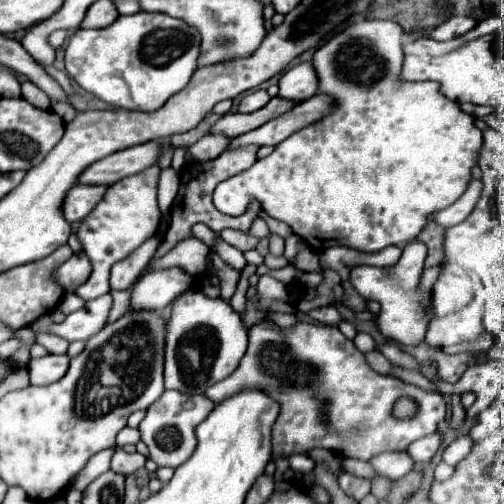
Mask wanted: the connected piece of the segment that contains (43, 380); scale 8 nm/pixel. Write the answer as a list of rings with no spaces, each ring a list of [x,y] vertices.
[[[47,355],[39,359],[31,359],[27,363],[27,371],[31,377],[31,385],[49,385],[59,381],[69,369],[67,355]]]

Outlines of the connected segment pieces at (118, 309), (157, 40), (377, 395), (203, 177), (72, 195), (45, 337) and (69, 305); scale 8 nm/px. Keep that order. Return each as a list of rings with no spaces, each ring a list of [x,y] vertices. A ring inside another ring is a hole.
[[[125,289],[125,291],[111,291],[111,297],[113,297],[113,309],[111,309],[109,323],[113,323],[115,319],[119,319],[121,315],[127,313],[127,301],[129,301],[129,297],[131,297],[131,289]]]
[[[145,13],[119,17],[105,29],[79,29],[65,49],[67,73],[101,101],[135,111],[155,111],[169,97],[179,93],[199,57],[199,31],[185,21],[165,13]]]
[[[263,321],[257,323],[249,331],[249,349],[241,359],[239,367],[227,379],[211,385],[211,389],[207,389],[205,395],[213,403],[219,403],[245,387],[261,389],[269,397],[279,401],[281,413],[273,425],[273,453],[283,453],[283,455],[307,453],[313,447],[321,447],[343,457],[369,461],[371,457],[383,451],[405,451],[409,443],[421,439],[423,435],[435,433],[439,423],[445,419],[443,395],[417,389],[415,385],[403,383],[397,377],[383,377],[375,373],[365,361],[365,355],[359,353],[353,341],[343,337],[343,333],[337,327],[317,327],[309,323],[297,323],[293,329],[279,329],[273,323],[263,323]],[[399,397],[411,397],[417,401],[419,413],[413,419],[399,421],[391,417],[393,403]]]
[[[247,145],[247,149],[227,149],[227,151],[223,151],[219,157],[211,159],[211,161],[191,161],[191,163],[185,163],[185,165],[183,165],[183,169],[179,171],[181,185],[179,185],[177,197],[173,199],[171,213],[169,213],[169,229],[171,229],[171,231],[169,231],[169,229],[165,231],[163,241],[161,241],[161,245],[159,245],[159,249],[155,251],[155,257],[153,257],[151,261],[155,261],[155,259],[163,257],[165,253],[169,253],[179,241],[183,241],[183,239],[187,239],[187,237],[193,237],[191,227],[193,227],[195,223],[205,223],[205,225],[211,227],[215,233],[221,233],[223,229],[249,231],[251,223],[255,221],[255,217],[257,217],[257,213],[259,213],[259,205],[253,203],[253,205],[249,207],[249,211],[245,211],[243,215],[239,215],[239,217],[229,217],[229,215],[223,215],[221,211],[215,209],[215,205],[213,205],[213,191],[215,191],[215,187],[217,187],[221,181],[225,181],[225,179],[229,179],[229,177],[233,177],[233,175],[237,175],[237,173],[249,169],[249,167],[255,163],[255,159],[257,159],[257,151],[259,151],[257,145]]]
[[[75,185],[67,197],[65,197],[65,203],[63,203],[63,213],[65,213],[65,219],[69,223],[77,223],[77,221],[83,221],[93,209],[95,205],[103,199],[107,187],[105,185]]]
[[[38,333],[36,342],[43,345],[49,353],[67,353],[67,347],[69,347],[69,341],[65,341],[63,337],[49,335],[49,333]]]
[[[65,293],[65,297],[63,297],[61,303],[59,303],[59,309],[61,309],[65,315],[69,315],[69,313],[81,309],[83,305],[85,305],[85,301],[83,301],[81,297],[77,297],[75,293]]]

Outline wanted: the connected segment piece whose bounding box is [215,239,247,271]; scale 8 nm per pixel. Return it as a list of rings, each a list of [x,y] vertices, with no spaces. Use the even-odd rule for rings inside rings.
[[[217,239],[217,245],[215,245],[215,251],[217,251],[217,255],[223,259],[223,261],[227,261],[231,267],[235,267],[237,271],[241,271],[243,267],[245,267],[245,257],[235,249],[235,247],[231,247],[231,245],[227,245],[223,239]]]

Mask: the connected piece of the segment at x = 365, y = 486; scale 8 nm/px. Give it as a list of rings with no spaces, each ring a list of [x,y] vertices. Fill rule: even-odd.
[[[341,471],[341,473],[339,473],[339,487],[341,487],[351,499],[361,501],[361,499],[371,491],[371,481]]]

